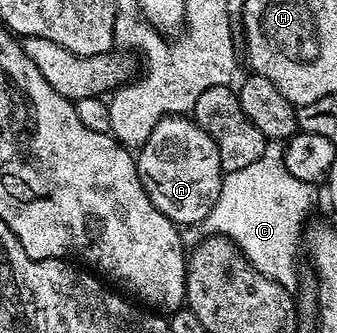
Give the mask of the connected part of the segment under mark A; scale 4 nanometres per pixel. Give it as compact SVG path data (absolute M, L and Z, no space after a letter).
M166 114L162 118L162 122L158 122L158 126L154 126L154 130L150 130L150 138L146 138L146 142L135 153L135 157L138 178L150 198L150 202L154 202L154 206L158 206L158 210L162 210L162 214L166 214L166 218L170 218L177 226L203 225L214 202L218 202L218 194L224 181L224 176L220 171L218 146L214 142L214 138L210 138L210 134L206 134L206 130L199 128L196 121L187 115L170 116Z

